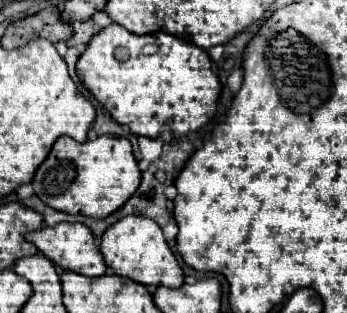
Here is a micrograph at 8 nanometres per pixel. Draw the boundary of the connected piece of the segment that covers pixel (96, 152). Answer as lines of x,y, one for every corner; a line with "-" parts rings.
69,136
57,138
49,156
33,176
35,194
47,206
91,218
105,218
119,210
139,188
141,170
131,152
131,142
119,136
97,136
95,140
75,142

